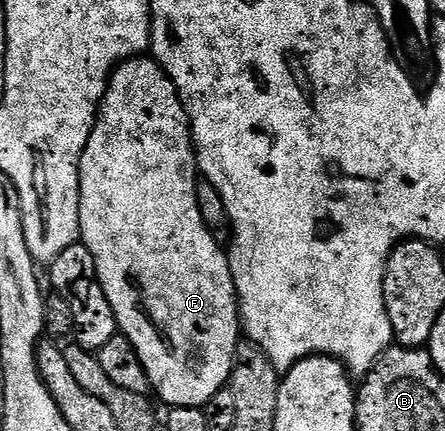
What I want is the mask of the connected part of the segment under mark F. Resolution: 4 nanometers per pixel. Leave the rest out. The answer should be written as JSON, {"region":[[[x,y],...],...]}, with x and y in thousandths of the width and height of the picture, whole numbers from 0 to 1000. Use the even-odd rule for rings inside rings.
{"region":[[[339,135],[279,139],[240,190],[240,216],[222,239],[222,267],[200,311],[200,329],[182,357],[178,378],[178,545],[182,564],[209,589],[213,633],[222,647],[227,673],[236,673],[236,691],[245,691],[245,710],[254,710],[258,749],[265,768],[290,794],[299,794],[299,812],[308,812],[308,831],[317,831],[317,849],[326,849],[330,875],[339,889],[339,910],[357,916],[375,935],[378,949],[425,942],[456,947],[490,910],[512,898],[519,863],[528,856],[528,814],[542,796],[542,754],[537,749],[537,698],[528,691],[524,636],[512,587],[470,543],[461,515],[452,515],[452,487],[443,478],[443,383],[438,376],[438,339],[429,329],[429,281],[420,276],[420,258],[393,206],[393,193],[369,172],[366,160]]]}

